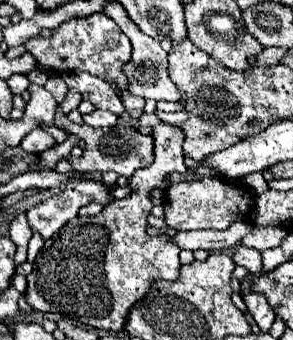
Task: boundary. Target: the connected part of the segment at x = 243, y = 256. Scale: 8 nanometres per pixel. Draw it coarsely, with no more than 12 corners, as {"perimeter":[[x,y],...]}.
{"perimeter":[[240,245],[232,255],[236,265],[250,273],[262,269],[260,251]]}

